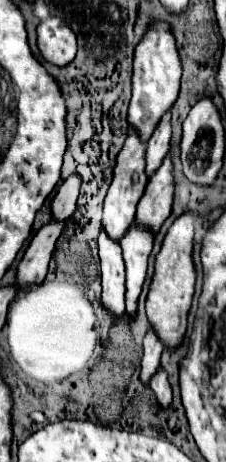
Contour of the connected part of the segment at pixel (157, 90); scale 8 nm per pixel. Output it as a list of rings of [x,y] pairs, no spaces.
[[[157,23],[145,33],[143,41],[137,45],[133,59],[133,97],[127,121],[143,143],[149,141],[161,117],[173,107],[179,95],[179,79],[181,79],[181,61],[179,51],[175,47],[175,37],[167,23]]]

